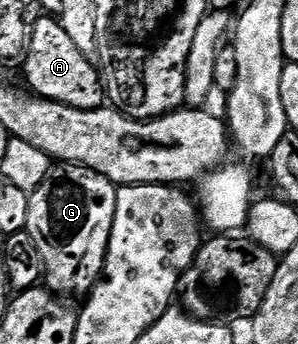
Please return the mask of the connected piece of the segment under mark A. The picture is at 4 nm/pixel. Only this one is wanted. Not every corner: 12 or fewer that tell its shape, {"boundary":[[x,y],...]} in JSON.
{"boundary":[[39,17],[25,86],[89,111],[107,102],[99,68],[57,18]]}

